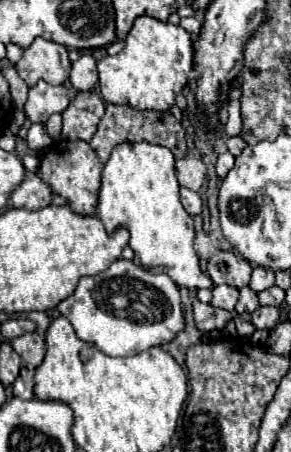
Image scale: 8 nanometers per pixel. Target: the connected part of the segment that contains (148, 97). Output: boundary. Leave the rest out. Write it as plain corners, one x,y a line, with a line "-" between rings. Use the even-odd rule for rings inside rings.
140,16
128,32
124,50
98,62
102,98
110,104
128,104
136,110
170,110
176,102
176,96
188,82
192,64
192,38
182,26

